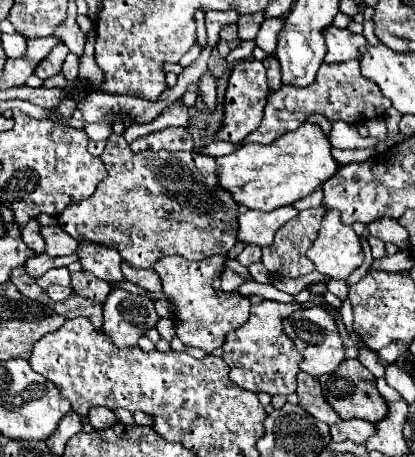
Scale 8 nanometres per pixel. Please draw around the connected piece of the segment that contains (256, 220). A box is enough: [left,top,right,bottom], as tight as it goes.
[238,205,298,247]

